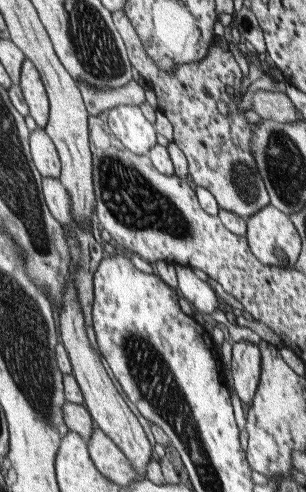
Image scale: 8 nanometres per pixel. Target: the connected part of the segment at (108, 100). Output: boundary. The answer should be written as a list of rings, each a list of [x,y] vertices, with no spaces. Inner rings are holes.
[[[130,80],[128,84],[120,86],[120,88],[112,88],[112,90],[92,90],[86,84],[78,84],[80,92],[82,92],[82,100],[86,104],[88,116],[96,116],[102,110],[114,108],[118,104],[132,104],[132,106],[140,106],[144,100],[144,90],[136,84],[136,80]]]

